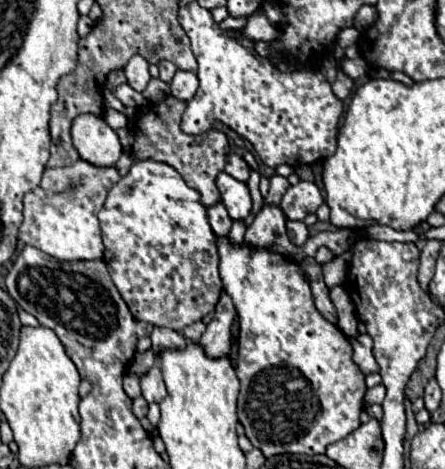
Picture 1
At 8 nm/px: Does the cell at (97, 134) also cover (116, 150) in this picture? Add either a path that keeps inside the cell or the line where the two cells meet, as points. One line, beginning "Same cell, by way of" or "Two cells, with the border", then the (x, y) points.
Same cell, by way of (104, 144)

